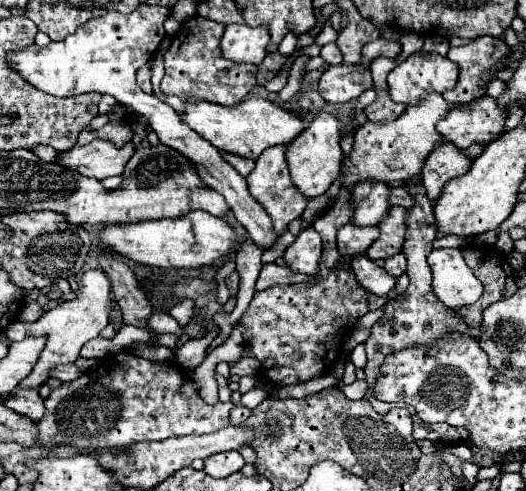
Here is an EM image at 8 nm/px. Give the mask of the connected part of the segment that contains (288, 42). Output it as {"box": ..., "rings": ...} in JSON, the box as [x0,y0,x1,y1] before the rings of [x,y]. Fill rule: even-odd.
{"box":[278,33,299,56],"rings":[[[288,33],[281,41],[278,51],[285,56],[290,56],[296,49],[298,39],[299,36]]]}

